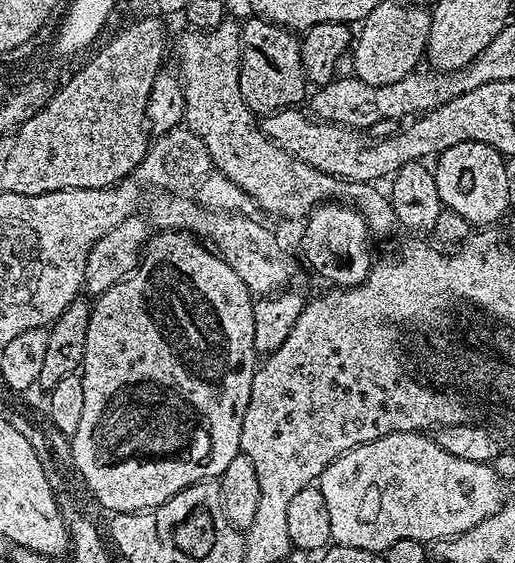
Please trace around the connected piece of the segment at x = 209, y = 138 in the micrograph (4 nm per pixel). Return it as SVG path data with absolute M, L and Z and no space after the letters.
M231 17L224 18L221 25L212 31L184 30L184 35L176 41L179 50L178 74L185 84L186 116L185 125L198 139L202 139L205 149L209 149L212 168L218 174L224 175L236 188L239 187L260 207L271 215L284 215L287 219L302 220L316 206L317 201L323 201L327 194L337 186L336 180L320 171L311 171L311 195L299 196L299 179L295 176L296 160L286 151L282 151L276 143L271 142L263 134L263 128L257 122L257 117L245 105L239 88L239 32L240 24L234 23Z

